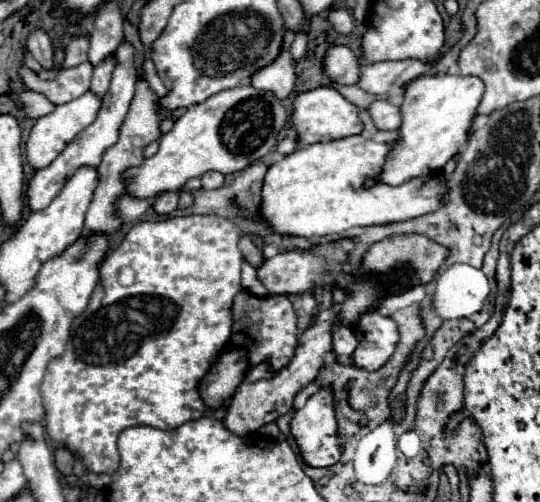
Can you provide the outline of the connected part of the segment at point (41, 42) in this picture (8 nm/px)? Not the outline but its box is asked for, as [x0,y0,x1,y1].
[27,29,53,69]

